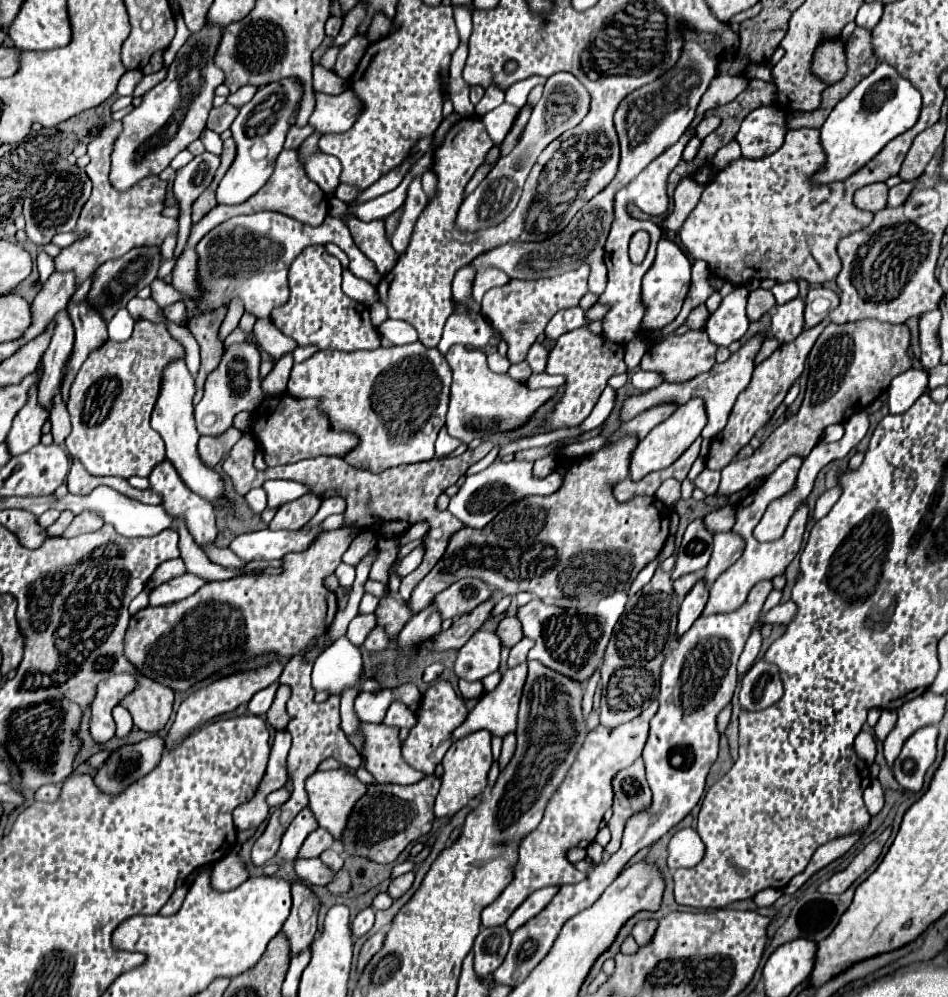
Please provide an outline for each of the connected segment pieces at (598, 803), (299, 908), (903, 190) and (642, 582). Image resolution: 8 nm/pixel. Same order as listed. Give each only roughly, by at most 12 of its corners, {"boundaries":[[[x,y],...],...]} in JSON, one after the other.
{"boundaries":[[[659,703],[597,725],[519,845],[513,881],[483,909],[503,925],[537,889],[577,883],[567,859],[593,843],[613,777],[633,765]],[[293,883],[293,907],[283,925],[291,957],[315,939],[319,899]],[[919,179],[889,189],[887,207],[901,207]],[[658,556],[638,574],[628,596],[651,580],[660,561]]]}

